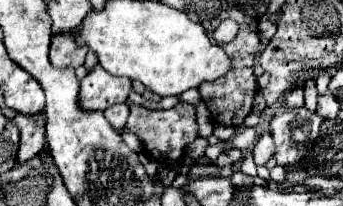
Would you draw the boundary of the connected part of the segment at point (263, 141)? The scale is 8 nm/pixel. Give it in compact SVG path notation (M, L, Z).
M264 131L264 133L260 135L260 139L258 139L258 143L256 143L254 149L252 149L254 163L256 163L256 165L264 165L264 163L272 157L272 151L274 151L274 147L272 147L270 131Z

